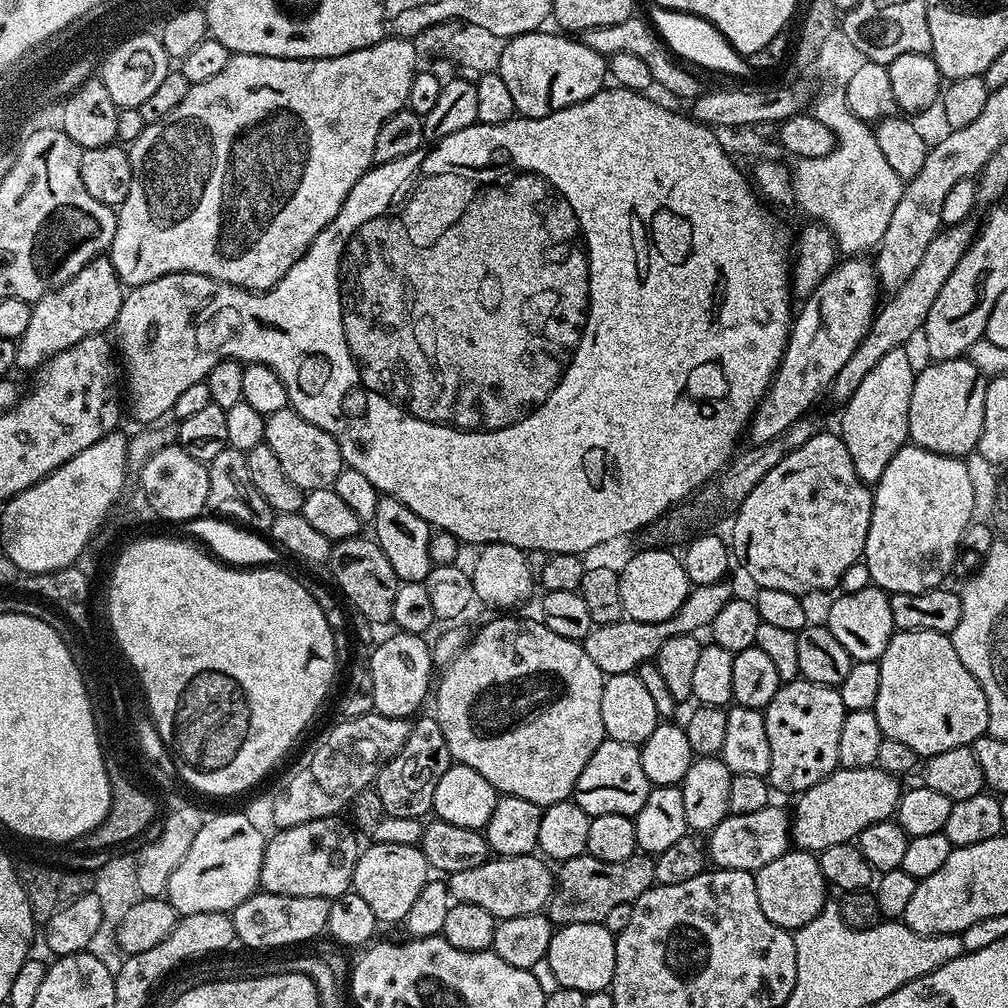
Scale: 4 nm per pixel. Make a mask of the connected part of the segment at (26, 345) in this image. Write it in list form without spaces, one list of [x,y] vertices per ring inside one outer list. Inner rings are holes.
[[[103,255],[91,260],[78,274],[74,274],[74,278],[70,278],[70,282],[66,282],[66,286],[32,304],[26,334],[16,341],[16,368],[39,370],[51,356],[70,350],[70,346],[84,338],[107,333],[115,325],[125,295],[125,285],[121,284],[111,259]]]

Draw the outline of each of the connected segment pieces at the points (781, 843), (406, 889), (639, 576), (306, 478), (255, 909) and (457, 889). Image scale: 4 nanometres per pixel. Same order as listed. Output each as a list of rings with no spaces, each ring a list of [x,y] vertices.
[[[769,806],[757,810],[754,814],[731,814],[725,816],[718,826],[707,833],[706,856],[713,860],[716,868],[729,868],[730,870],[746,870],[755,873],[766,862],[774,862],[782,853],[790,848],[790,816],[780,808]]]
[[[369,843],[356,859],[351,891],[358,894],[374,910],[381,925],[407,921],[410,906],[430,882],[430,869],[419,846],[394,846]]]
[[[648,546],[645,552],[636,552],[624,568],[619,569],[622,586],[622,606],[629,620],[638,622],[662,622],[670,618],[686,602],[690,585],[684,569],[684,561],[664,546]]]
[[[291,406],[282,410],[274,410],[274,414],[266,417],[264,443],[270,446],[270,450],[274,450],[274,458],[278,458],[278,462],[282,462],[282,470],[286,470],[286,478],[290,478],[290,482],[294,482],[294,486],[298,486],[303,493],[333,487],[338,474],[346,467],[342,458],[342,450],[338,446],[338,442],[334,442],[330,433],[314,426],[314,422],[306,422],[306,418],[302,418],[302,414],[295,412]]]
[[[263,890],[246,898],[246,902],[230,913],[237,941],[248,948],[284,948],[287,944],[304,944],[307,940],[308,944],[327,929],[329,914],[330,902],[326,898],[294,898]]]
[[[536,854],[490,858],[482,866],[474,866],[474,870],[451,873],[446,883],[455,903],[482,906],[482,910],[490,910],[490,914],[496,917],[497,921],[502,921],[541,911],[542,902],[547,901],[554,887],[554,872],[547,866],[549,867]]]

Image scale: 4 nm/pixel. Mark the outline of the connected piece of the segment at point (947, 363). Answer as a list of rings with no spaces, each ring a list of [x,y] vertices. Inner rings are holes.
[[[961,358],[959,360],[941,360],[939,362],[925,363],[925,368],[922,367],[916,373],[916,381],[914,382],[914,394],[910,394],[910,414],[908,415],[908,439],[917,448],[925,448],[931,452],[937,452],[943,456],[959,456],[967,457],[967,452],[975,453],[977,451],[980,435],[982,434],[982,414],[986,406],[986,386],[988,380],[980,369],[972,365],[971,360]]]

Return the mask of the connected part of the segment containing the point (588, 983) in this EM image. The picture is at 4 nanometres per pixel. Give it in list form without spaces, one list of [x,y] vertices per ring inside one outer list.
[[[565,924],[557,927],[550,938],[547,957],[557,985],[585,994],[612,987],[616,965],[616,936],[599,924]]]

